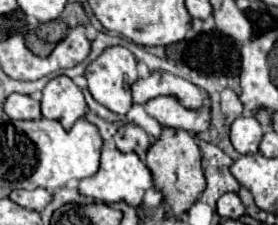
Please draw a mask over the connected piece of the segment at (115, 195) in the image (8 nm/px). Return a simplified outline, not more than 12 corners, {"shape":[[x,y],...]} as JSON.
{"shape":[[104,147],[78,183],[98,203],[138,207],[152,175],[136,153]]}

